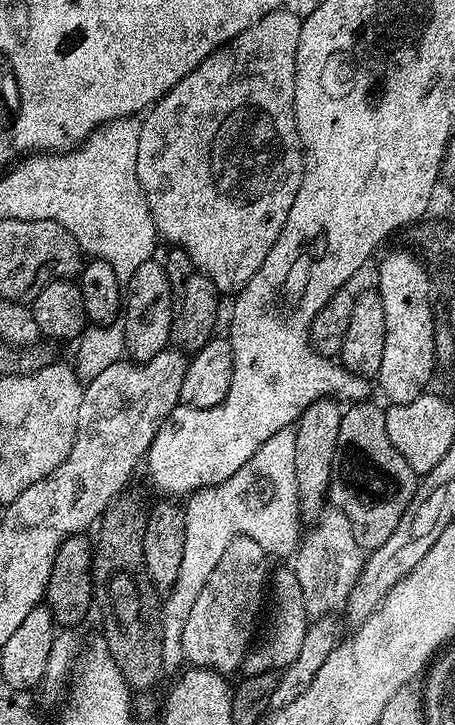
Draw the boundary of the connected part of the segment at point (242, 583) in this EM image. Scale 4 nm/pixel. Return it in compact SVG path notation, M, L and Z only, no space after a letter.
M236 536L227 544L225 552L214 566L213 573L206 580L206 585L202 586L194 605L190 606L190 613L187 614L182 626L182 650L184 659L189 665L211 668L212 671L221 674L229 674L228 672L234 671L235 668L237 671L243 665L244 656L250 651L250 645L257 635L258 625L262 620L260 606L266 602L266 589L270 580L268 563L270 560L267 553L252 538Z

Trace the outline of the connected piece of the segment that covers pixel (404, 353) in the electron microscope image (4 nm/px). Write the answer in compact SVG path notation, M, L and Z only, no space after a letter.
M392 252L380 264L378 291L386 313L386 346L382 349L378 383L393 404L414 402L414 398L425 395L432 371L438 368L434 350L438 320L432 317L432 280L424 269L425 261L416 256Z

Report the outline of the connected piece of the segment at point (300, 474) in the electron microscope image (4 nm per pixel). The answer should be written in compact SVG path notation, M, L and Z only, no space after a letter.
M335 399L315 400L301 414L294 425L294 478L300 513L305 521L315 521L325 511L328 487L332 481L332 463L338 446L338 426L344 417L341 405Z

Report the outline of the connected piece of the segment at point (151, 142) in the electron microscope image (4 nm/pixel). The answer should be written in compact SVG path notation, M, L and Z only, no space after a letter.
M275 8L273 12L266 14L266 18L242 30L242 34L234 37L229 44L215 48L197 68L190 70L190 74L182 78L182 82L178 82L178 86L174 86L161 100L147 109L146 115L140 120L138 182L142 186L148 209L156 223L156 231L163 239L165 236L169 240L169 245L181 248L194 262L196 269L208 275L210 282L214 282L216 291L221 294L240 292L250 282L250 278L258 274L258 270L266 262L266 254L270 254L274 242L278 242L278 234L282 234L282 226L286 226L286 214L290 214L290 206L294 206L294 197L298 195L298 190L302 186L304 149L300 146L300 135L294 114L294 78L302 20L300 24L299 18L290 8Z

